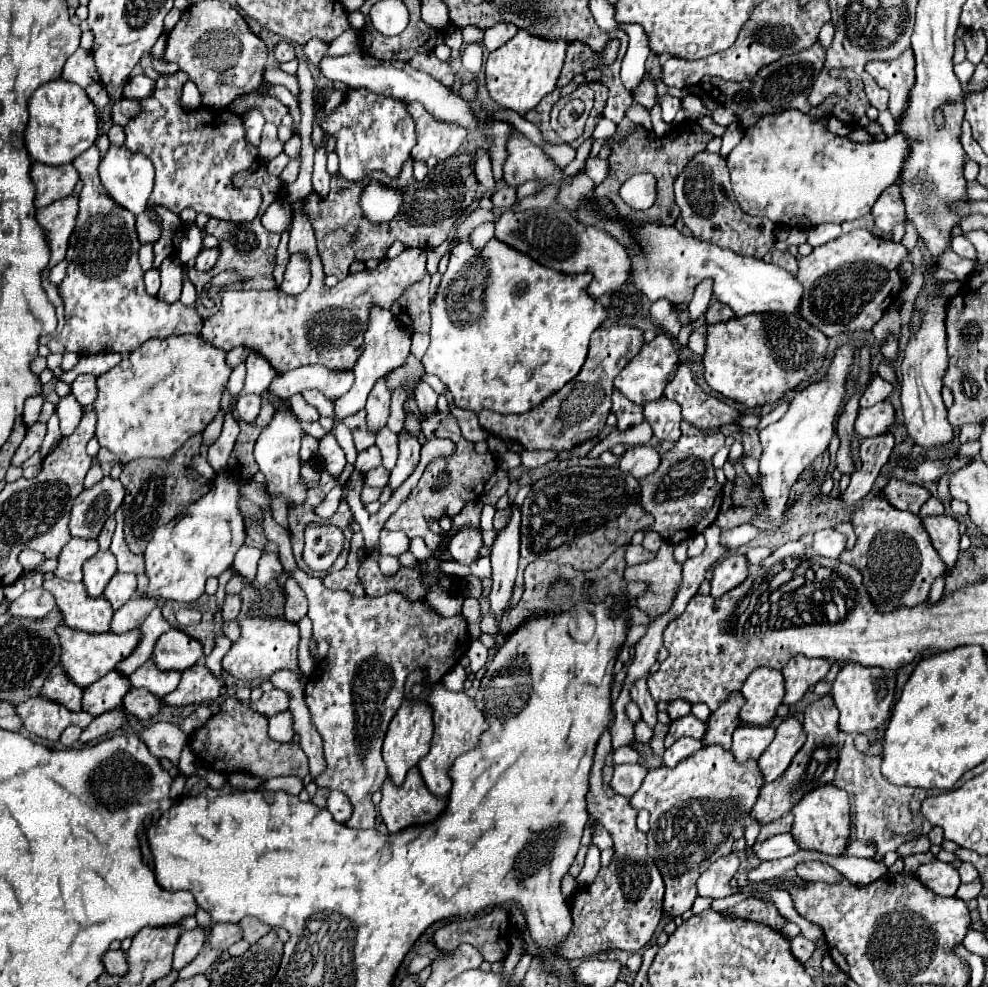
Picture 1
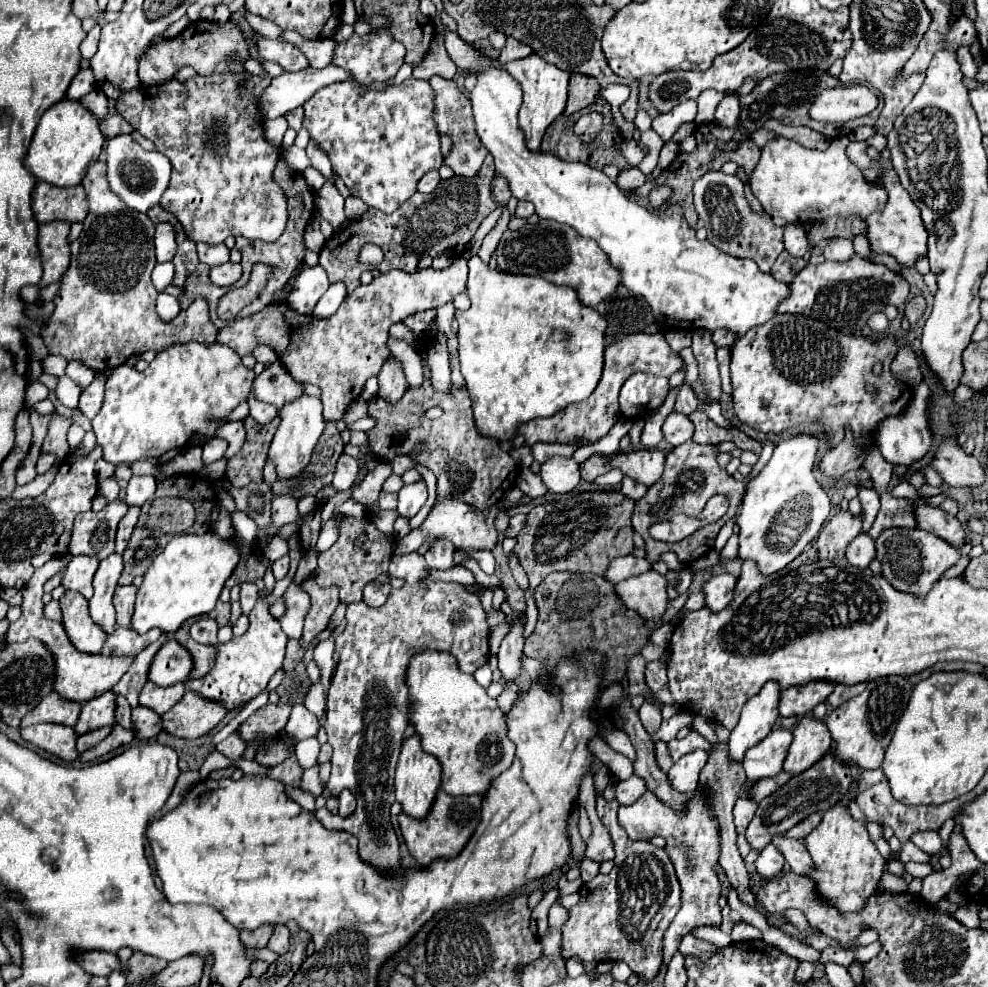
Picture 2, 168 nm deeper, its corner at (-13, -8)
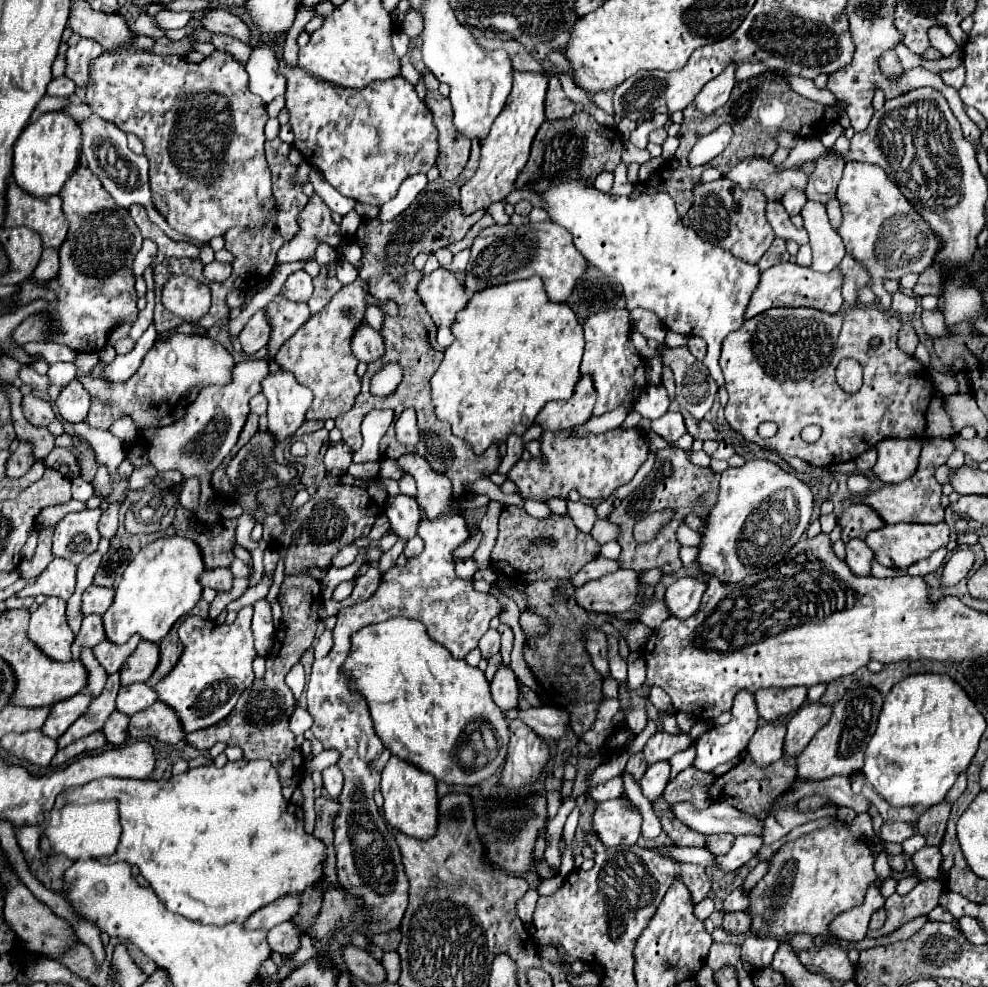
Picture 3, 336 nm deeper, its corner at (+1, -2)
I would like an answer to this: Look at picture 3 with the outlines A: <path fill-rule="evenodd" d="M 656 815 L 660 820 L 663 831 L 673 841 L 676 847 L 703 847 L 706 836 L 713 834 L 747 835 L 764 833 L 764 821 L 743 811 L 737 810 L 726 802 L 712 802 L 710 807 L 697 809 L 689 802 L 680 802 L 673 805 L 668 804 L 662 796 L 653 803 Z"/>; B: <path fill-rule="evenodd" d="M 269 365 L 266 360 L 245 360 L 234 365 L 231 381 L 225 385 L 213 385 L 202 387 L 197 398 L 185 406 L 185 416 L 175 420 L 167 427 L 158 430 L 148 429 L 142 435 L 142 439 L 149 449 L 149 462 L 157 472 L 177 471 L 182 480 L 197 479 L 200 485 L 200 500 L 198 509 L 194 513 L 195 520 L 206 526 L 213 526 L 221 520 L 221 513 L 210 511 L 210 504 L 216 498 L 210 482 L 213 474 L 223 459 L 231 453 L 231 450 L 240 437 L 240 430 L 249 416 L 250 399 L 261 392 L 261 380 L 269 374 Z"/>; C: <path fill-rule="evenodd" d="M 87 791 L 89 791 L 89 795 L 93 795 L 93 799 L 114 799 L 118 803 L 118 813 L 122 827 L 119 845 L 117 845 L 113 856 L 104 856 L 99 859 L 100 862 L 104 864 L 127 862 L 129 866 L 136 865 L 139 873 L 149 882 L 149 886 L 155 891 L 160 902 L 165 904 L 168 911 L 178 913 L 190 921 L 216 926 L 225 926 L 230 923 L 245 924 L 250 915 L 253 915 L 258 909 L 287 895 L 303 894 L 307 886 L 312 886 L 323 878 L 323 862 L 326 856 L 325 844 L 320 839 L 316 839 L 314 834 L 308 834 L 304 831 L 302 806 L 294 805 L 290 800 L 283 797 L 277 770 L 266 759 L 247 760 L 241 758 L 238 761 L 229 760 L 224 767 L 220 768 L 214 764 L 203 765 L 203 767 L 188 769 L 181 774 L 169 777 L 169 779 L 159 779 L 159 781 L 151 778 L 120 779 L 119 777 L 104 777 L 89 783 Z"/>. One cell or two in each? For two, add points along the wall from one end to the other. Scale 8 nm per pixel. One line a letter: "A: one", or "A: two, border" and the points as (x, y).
A: two, border (670, 805), (669, 812), (677, 821), (684, 823), (696, 832), (706, 835)
B: one
C: one

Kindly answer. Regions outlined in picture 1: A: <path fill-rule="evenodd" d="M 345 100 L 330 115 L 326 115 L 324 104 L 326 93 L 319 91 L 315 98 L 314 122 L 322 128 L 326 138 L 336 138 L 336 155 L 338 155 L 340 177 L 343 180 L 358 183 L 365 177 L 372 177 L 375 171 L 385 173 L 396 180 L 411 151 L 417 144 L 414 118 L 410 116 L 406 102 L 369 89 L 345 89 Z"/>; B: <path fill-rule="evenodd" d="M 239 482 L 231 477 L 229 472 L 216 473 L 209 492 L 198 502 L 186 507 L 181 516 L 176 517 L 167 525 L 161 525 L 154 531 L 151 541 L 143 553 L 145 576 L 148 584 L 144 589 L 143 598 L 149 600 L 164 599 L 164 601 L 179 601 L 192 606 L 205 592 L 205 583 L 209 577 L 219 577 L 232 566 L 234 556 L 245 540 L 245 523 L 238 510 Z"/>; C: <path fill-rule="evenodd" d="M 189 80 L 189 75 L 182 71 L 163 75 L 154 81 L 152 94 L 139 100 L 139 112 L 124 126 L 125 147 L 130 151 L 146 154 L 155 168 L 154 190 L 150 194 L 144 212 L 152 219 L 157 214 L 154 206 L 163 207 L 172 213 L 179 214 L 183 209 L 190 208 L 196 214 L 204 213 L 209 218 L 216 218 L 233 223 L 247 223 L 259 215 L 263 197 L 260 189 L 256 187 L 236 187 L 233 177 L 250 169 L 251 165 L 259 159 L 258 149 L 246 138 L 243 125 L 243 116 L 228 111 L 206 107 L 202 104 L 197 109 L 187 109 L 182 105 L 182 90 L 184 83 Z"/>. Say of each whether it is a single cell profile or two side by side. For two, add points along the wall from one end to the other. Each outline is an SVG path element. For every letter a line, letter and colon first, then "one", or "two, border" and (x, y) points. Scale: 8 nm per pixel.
A: one
B: one
C: one

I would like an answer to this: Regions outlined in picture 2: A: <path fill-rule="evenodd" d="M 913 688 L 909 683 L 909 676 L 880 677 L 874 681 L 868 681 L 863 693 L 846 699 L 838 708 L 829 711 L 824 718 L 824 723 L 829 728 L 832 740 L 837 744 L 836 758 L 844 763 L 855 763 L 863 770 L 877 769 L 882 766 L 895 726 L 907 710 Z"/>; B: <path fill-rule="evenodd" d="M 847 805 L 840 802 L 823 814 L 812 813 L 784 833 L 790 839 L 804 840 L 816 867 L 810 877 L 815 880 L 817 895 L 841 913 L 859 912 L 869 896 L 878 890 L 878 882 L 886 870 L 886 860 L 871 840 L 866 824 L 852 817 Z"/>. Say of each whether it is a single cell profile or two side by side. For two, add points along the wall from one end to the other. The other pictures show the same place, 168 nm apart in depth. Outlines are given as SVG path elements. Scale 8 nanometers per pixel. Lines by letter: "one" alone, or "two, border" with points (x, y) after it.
A: one
B: two, border (822, 814), (818, 824), (804, 840)

